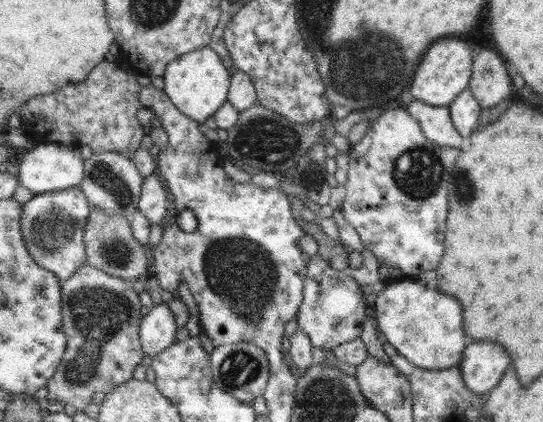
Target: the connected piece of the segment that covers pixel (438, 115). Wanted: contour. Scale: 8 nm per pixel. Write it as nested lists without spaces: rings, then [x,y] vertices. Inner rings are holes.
[[[412,101],[408,113],[420,122],[424,136],[431,142],[454,148],[465,148],[467,139],[462,137],[452,124],[448,106],[435,106],[423,101]]]

